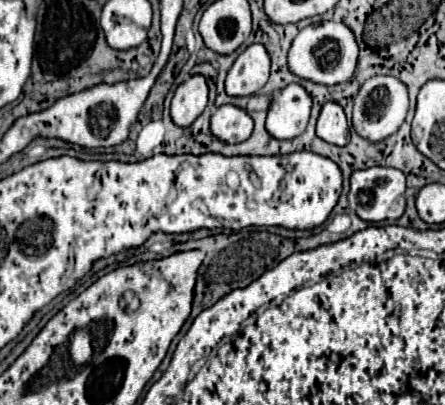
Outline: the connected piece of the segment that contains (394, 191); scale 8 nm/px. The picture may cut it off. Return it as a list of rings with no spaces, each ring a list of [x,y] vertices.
[[[388,166],[354,170],[350,178],[350,192],[348,192],[350,210],[356,212],[362,220],[370,220],[370,222],[396,220],[404,214],[404,208],[406,208],[404,190],[406,190],[406,176],[400,170],[394,170]]]

